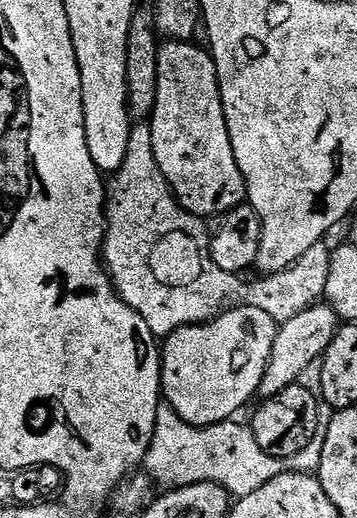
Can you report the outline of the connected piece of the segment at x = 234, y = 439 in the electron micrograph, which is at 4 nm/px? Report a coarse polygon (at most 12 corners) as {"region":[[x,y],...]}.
{"region":[[157,405],[144,471],[162,489],[240,498],[263,453],[238,422],[195,426]]}

